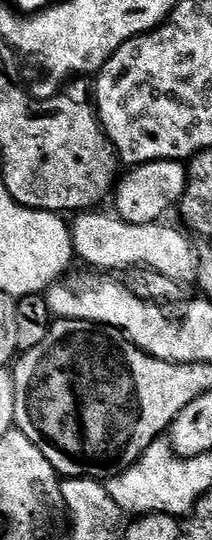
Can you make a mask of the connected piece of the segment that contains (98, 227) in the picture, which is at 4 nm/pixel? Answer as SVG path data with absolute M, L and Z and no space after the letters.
M88 210L71 221L72 246L75 255L79 259L81 256L86 263L93 264L96 267L93 269L96 270L135 270L143 266L153 268L158 274L166 274L166 278L191 281L196 275L196 248L183 236L185 233L179 227L171 228L164 223L166 222L132 225L115 215L103 216L100 210Z

